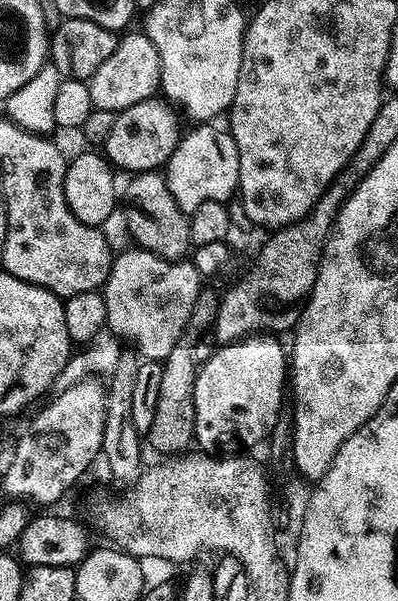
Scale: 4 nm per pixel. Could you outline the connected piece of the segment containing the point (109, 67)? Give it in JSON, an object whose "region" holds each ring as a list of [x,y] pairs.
{"region":[[[142,31],[129,33],[119,36],[116,51],[112,51],[112,55],[108,55],[104,63],[100,63],[100,68],[90,76],[88,82],[94,107],[112,111],[115,115],[123,113],[128,107],[136,107],[136,103],[144,103],[149,97],[155,96],[162,84],[160,55],[152,39],[148,39]]]}

